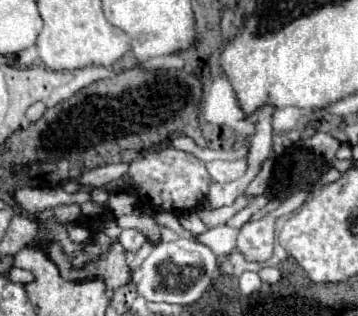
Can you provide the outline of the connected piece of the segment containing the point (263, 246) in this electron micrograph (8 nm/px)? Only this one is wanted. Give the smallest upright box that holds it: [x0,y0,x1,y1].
[238,210,282,262]

